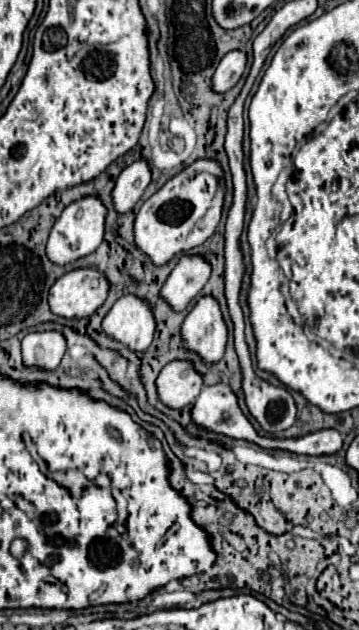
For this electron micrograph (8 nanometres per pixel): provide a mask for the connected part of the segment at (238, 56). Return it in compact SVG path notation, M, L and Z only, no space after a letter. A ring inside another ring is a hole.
M230 51L224 55L224 59L220 61L214 77L212 77L212 87L218 93L224 93L228 89L232 89L242 73L246 69L246 53L244 51Z

